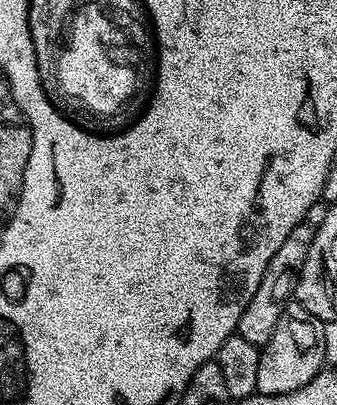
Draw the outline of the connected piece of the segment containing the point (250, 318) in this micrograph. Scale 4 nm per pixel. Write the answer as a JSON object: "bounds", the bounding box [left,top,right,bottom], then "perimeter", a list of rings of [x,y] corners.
{"bounds":[236,222,314,349],"perimeter":[[[311,222],[299,223],[290,237],[282,241],[278,253],[270,257],[270,265],[266,265],[266,273],[262,273],[262,285],[258,285],[258,290],[254,292],[254,297],[250,297],[250,305],[246,305],[246,313],[238,321],[236,330],[250,345],[261,349],[270,341],[274,333],[274,328],[278,326],[278,317],[282,317],[284,307],[293,298],[296,289],[296,280],[300,277],[300,270],[306,261],[306,253],[310,253],[310,245],[314,241],[314,227]]]}

